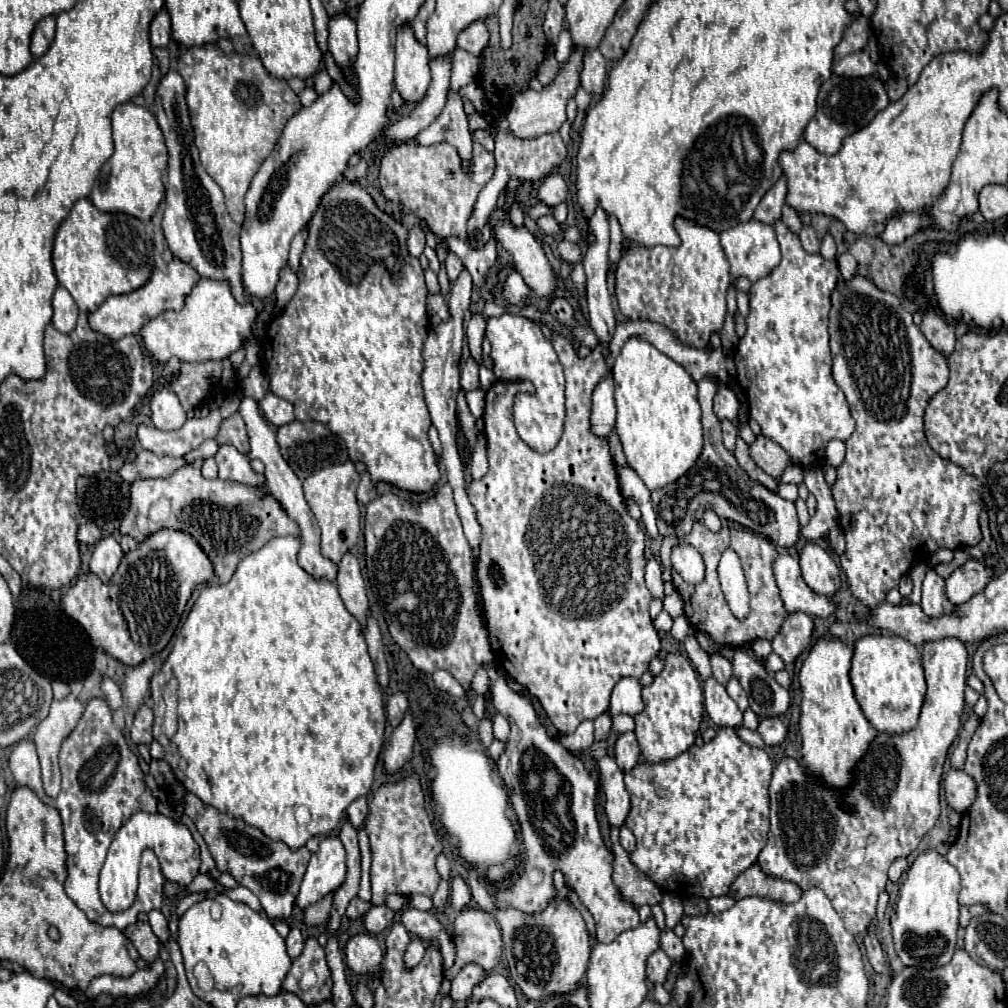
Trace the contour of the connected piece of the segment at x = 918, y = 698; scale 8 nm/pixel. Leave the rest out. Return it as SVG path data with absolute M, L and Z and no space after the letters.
M864 635L854 645L850 681L856 701L878 733L902 735L914 729L926 695L918 649L898 635Z

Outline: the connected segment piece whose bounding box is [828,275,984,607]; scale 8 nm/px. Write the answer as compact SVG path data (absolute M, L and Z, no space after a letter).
M854 275L852 279L840 279L836 289L832 291L832 309L830 309L830 319L828 319L828 333L830 333L830 349L832 349L832 377L836 381L836 385L844 391L846 401L850 405L850 413L856 421L856 429L852 433L852 437L846 441L846 457L844 461L838 465L838 479L832 485L832 497L836 501L836 509L838 509L838 523L840 529L846 537L846 551L844 551L844 559L842 561L842 569L848 577L850 589L852 593L866 605L866 607L876 607L886 599L886 593L894 587L898 587L898 581L904 573L908 573L914 563L918 563L924 557L930 557L936 549L940 547L948 547L948 549L956 549L960 545L976 545L982 539L980 533L980 511L984 507L982 497L980 497L980 483L974 475L966 473L962 467L954 465L952 461L942 459L938 453L934 453L934 449L928 445L926 435L924 435L924 427L922 427L922 417L924 417L924 409L930 401L930 397L934 393L938 393L938 389L942 389L948 381L948 367L946 367L946 359L942 353L938 353L928 339L924 337L924 333L920 331L918 325L914 325L912 315L902 307L902 301L888 293L878 289L868 277L862 275Z

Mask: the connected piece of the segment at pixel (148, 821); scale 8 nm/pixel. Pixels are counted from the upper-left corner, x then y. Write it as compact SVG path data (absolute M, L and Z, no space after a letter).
M134 813L134 817L130 817L130 821L116 833L100 873L100 897L108 911L120 913L134 903L138 888L139 857L145 848L152 849L162 861L162 873L170 883L186 887L198 875L200 849L186 825L162 813Z

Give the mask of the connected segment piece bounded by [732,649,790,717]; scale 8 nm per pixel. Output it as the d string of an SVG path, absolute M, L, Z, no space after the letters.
M742 649L734 655L734 677L740 681L742 689L748 693L750 709L758 717L782 715L790 705L788 689L776 683L776 679Z

